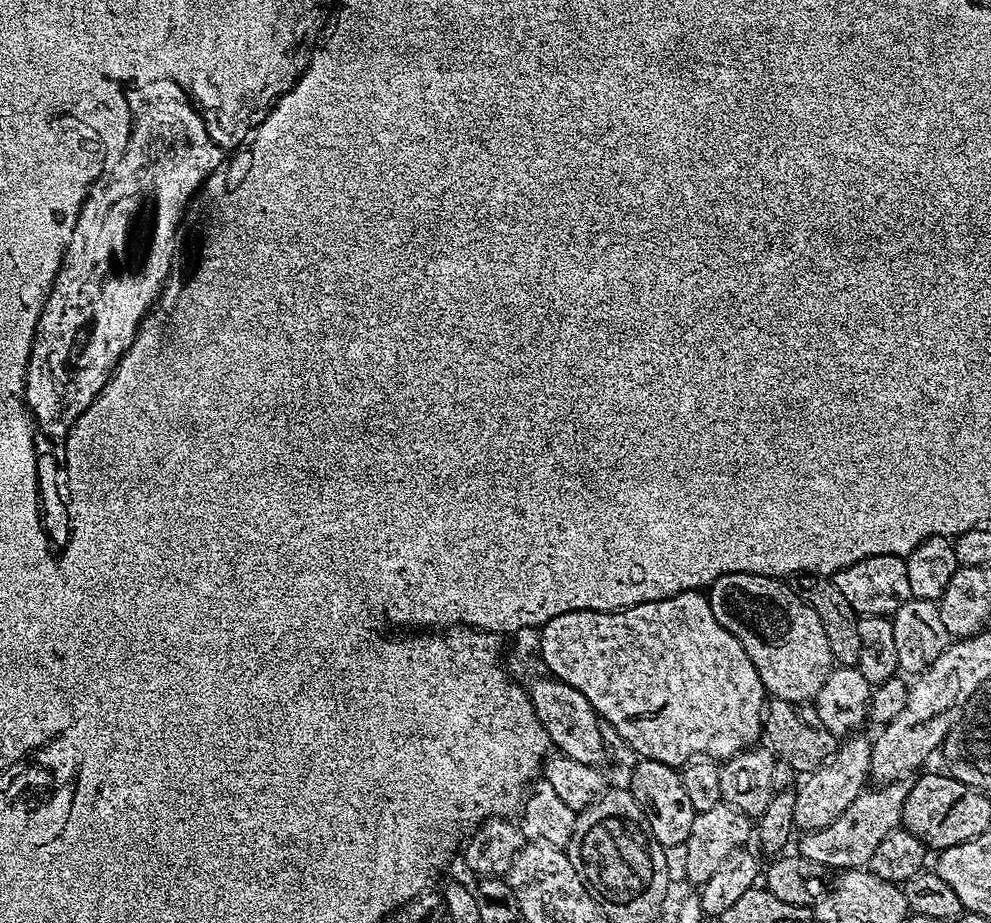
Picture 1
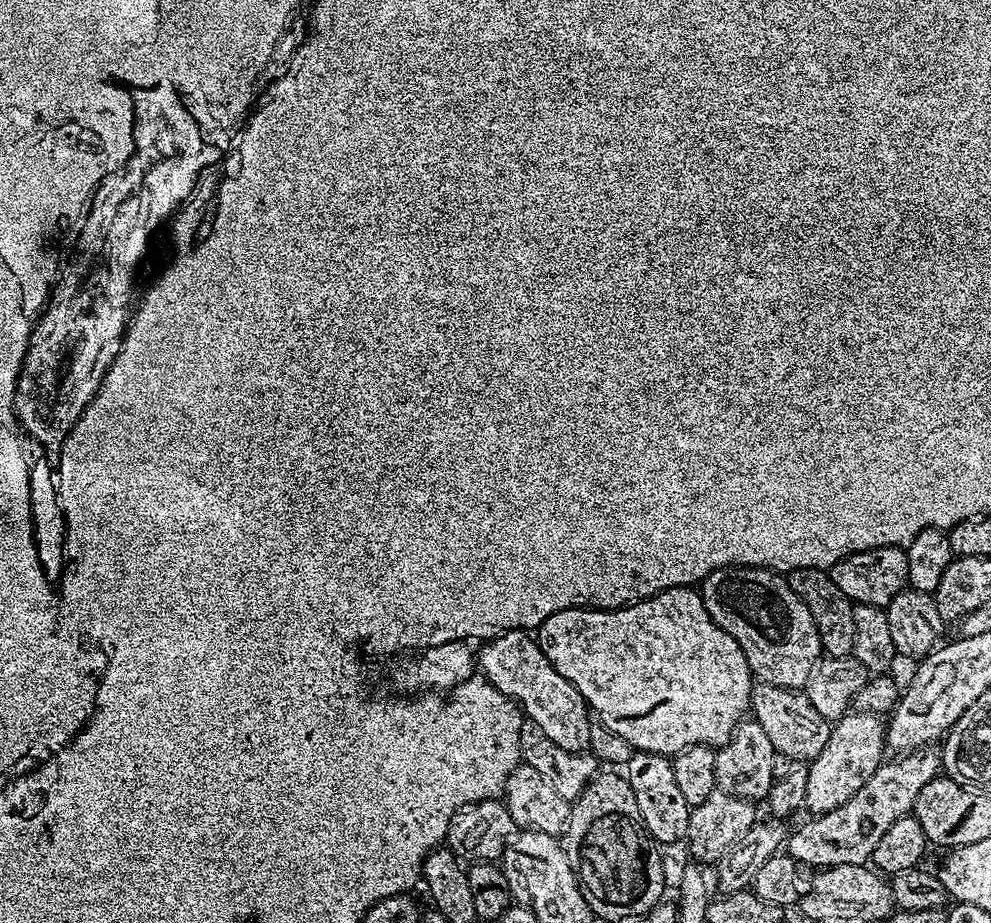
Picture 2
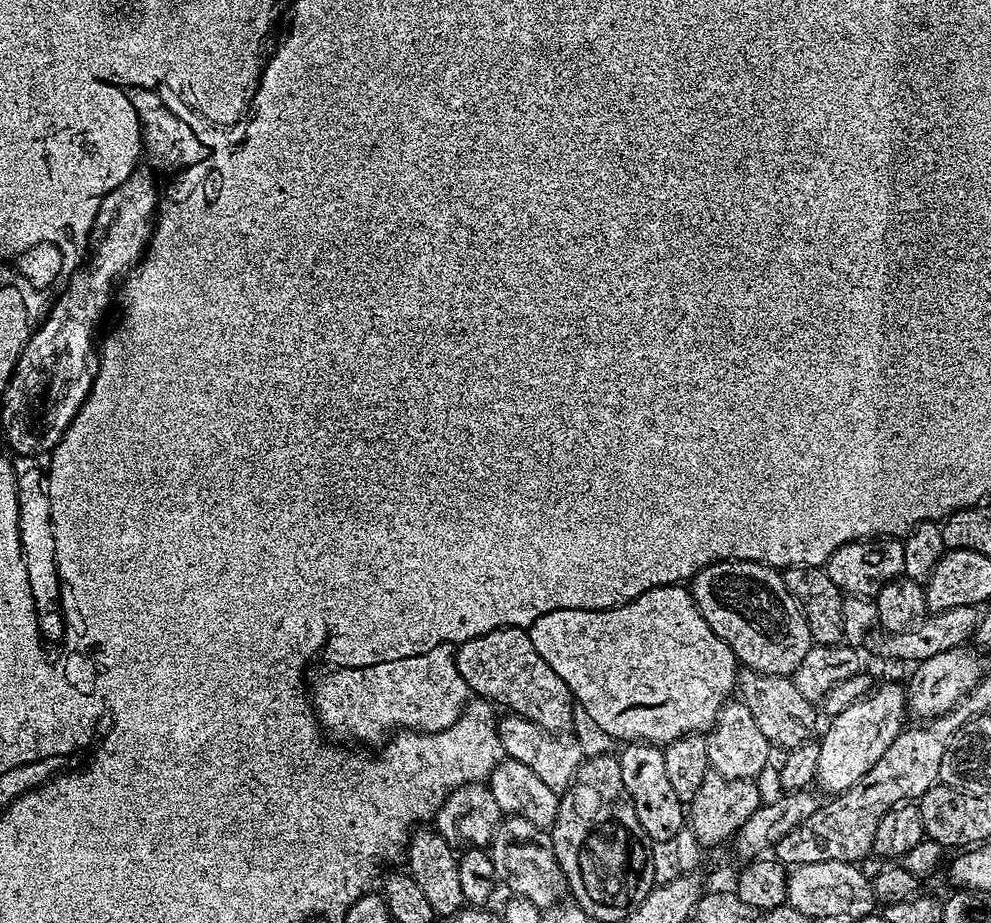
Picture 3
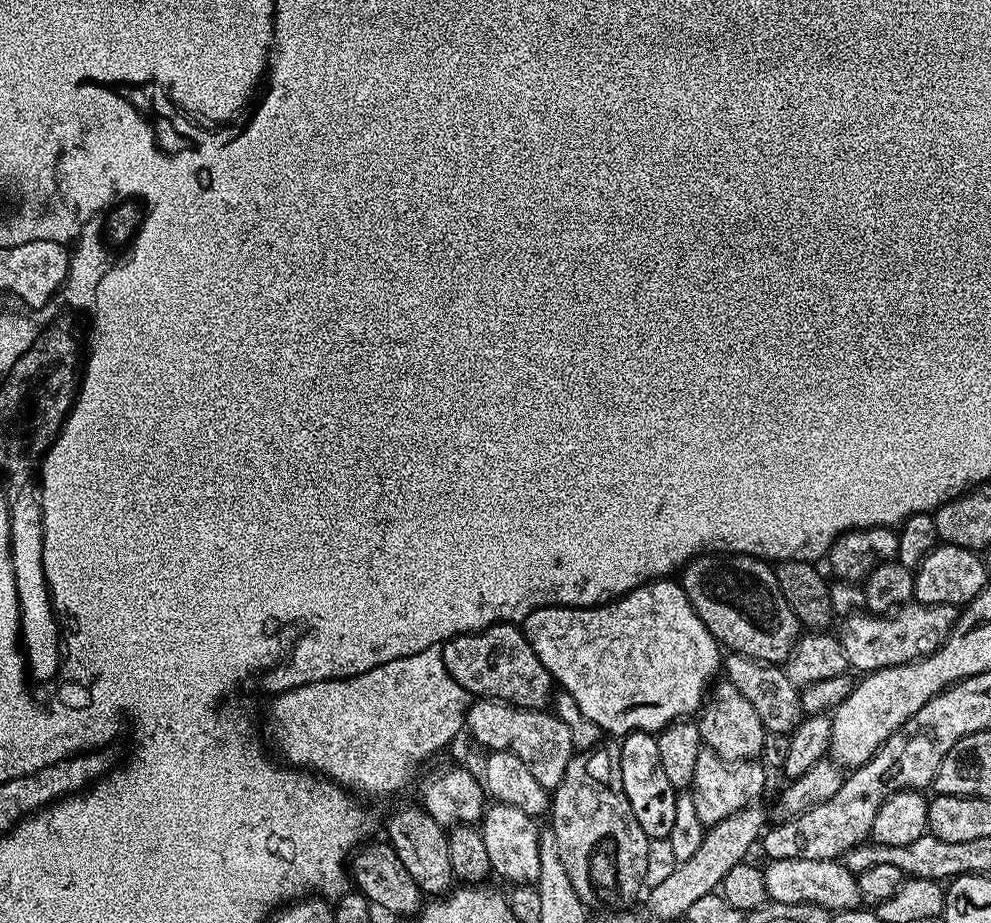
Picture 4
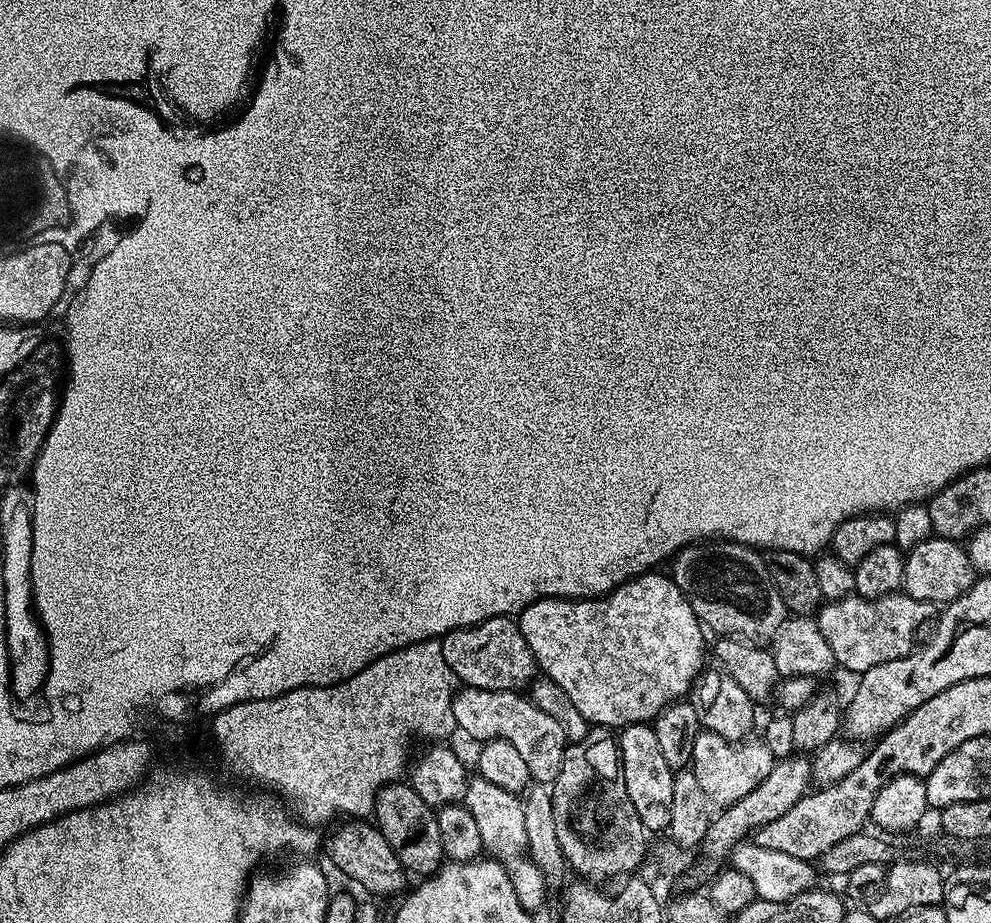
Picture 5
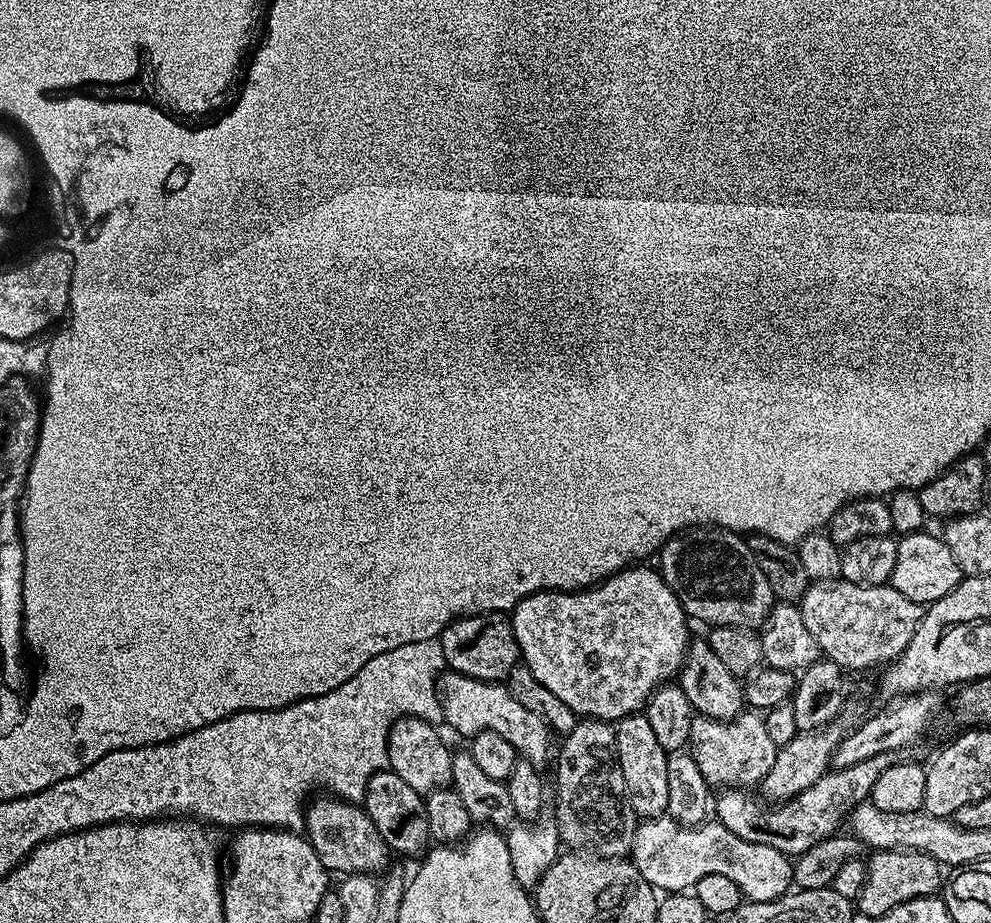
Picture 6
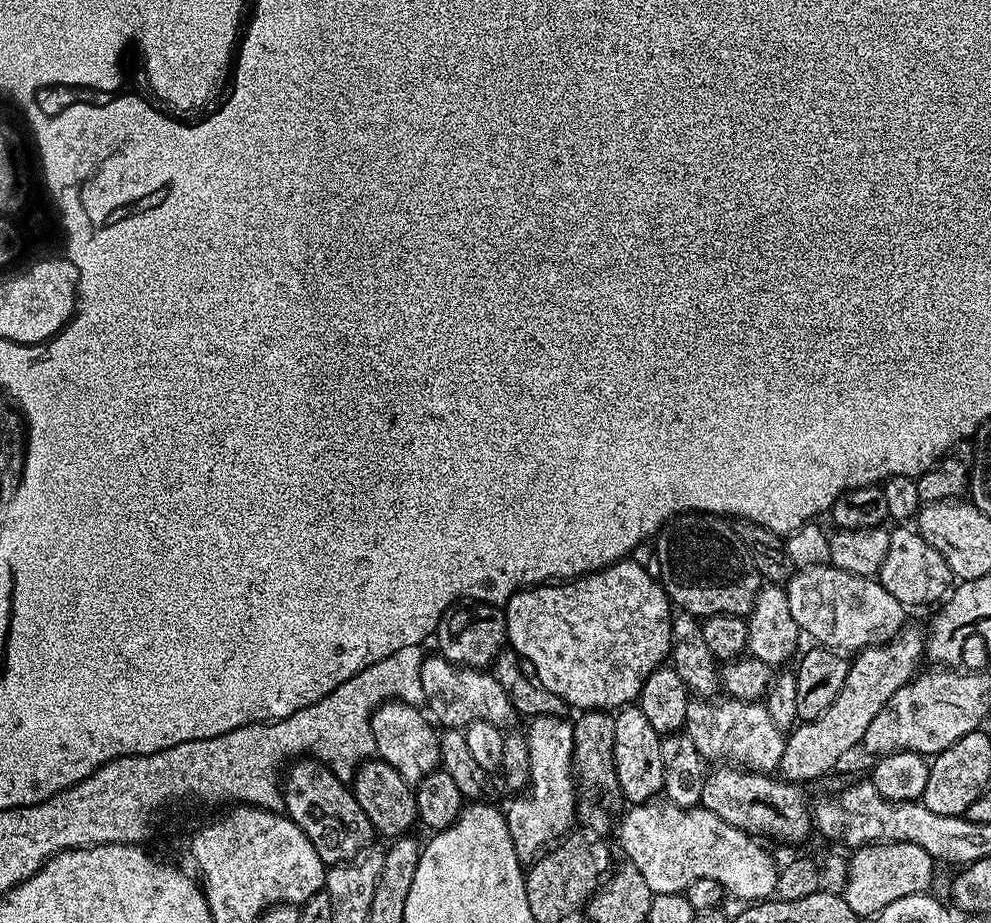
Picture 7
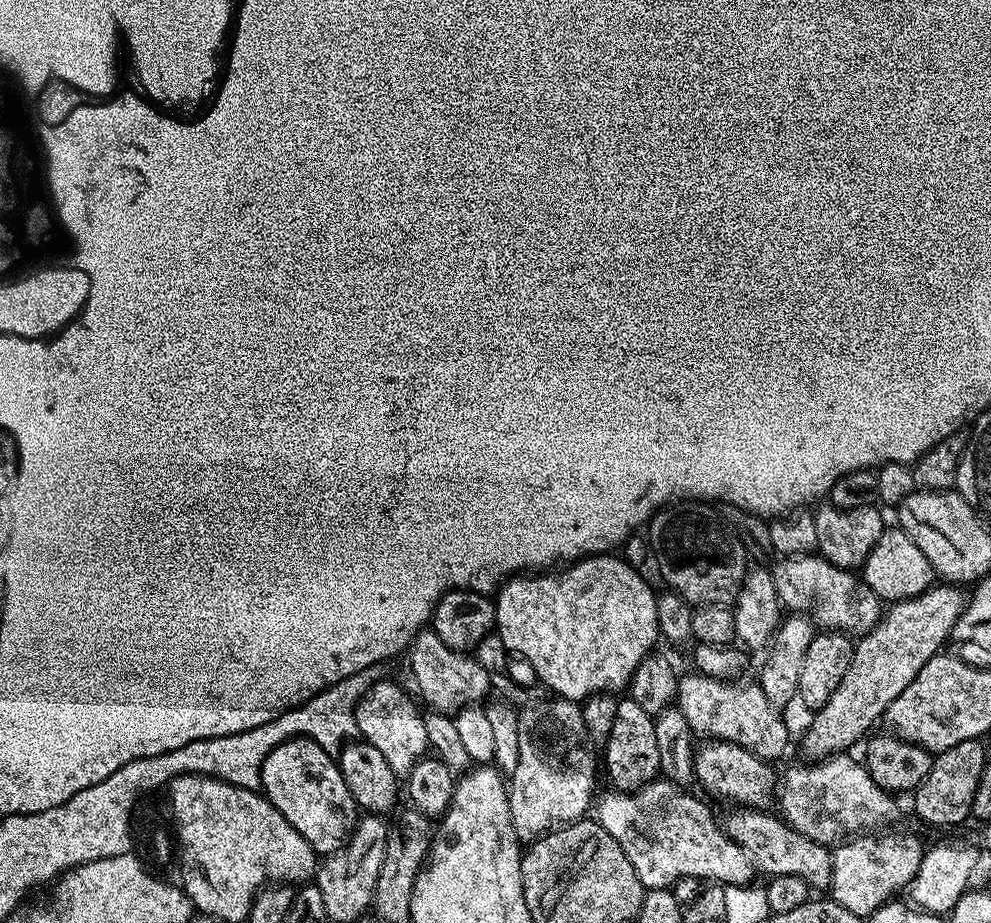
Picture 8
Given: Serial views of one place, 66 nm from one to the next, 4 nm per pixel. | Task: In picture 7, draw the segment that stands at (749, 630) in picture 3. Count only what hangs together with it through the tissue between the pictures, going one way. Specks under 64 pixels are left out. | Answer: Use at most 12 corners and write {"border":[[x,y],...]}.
{"border":[[685,512],[655,537],[679,611],[747,617],[762,587],[725,517]]}

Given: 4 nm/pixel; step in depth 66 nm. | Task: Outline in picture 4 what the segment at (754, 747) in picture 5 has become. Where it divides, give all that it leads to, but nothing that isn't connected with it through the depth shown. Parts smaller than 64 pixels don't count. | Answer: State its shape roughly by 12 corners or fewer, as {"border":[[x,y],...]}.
{"border":[[701,747],[690,789],[711,826],[755,805],[769,773],[759,759]]}

